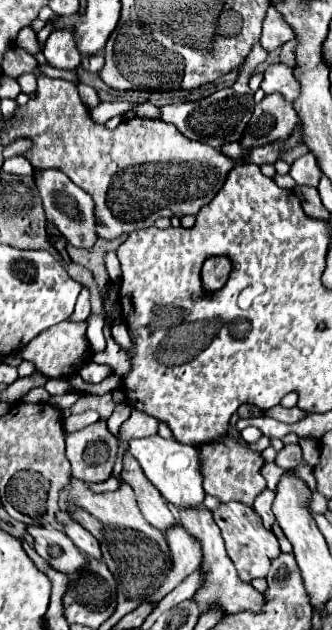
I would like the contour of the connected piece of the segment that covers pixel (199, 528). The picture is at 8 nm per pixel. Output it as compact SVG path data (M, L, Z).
M200 506L200 510L182 510L180 512L180 522L186 528L190 536L194 536L202 544L202 570L204 570L204 580L200 588L194 592L192 600L198 604L200 612L208 612L212 608L222 610L224 614L234 614L240 610L262 610L264 608L264 598L262 594L252 588L252 584L242 582L236 574L236 568L232 566L232 560L226 556L224 540L220 534L220 528L212 522L212 514L208 508Z

